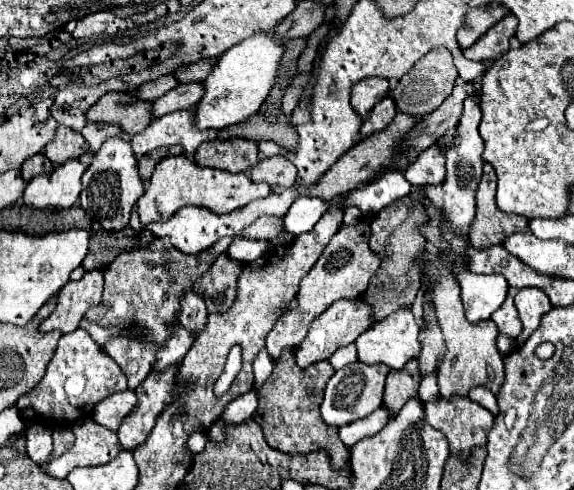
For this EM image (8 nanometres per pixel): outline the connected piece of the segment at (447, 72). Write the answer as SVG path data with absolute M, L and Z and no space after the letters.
M445 47L431 49L429 55L419 59L419 63L415 63L411 67L411 71L407 75L403 75L403 79L397 83L397 87L393 91L397 111L411 113L415 117L429 115L431 111L435 111L435 107L439 107L451 95L455 79L457 79L457 69L453 65L451 53Z

